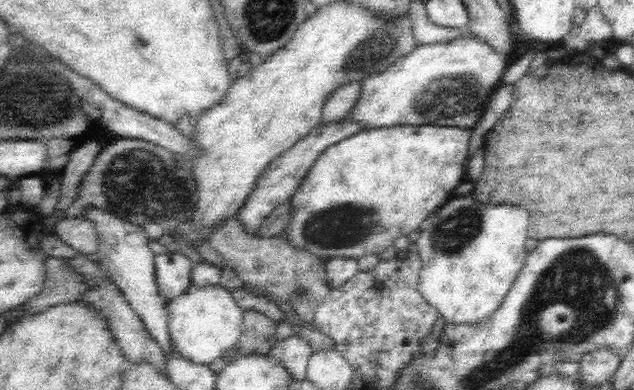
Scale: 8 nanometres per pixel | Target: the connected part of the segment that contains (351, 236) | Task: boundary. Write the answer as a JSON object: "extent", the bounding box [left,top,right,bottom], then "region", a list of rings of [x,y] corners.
{"extent":[280,125,472,259],"region":[[[398,125],[382,128],[361,129],[354,132],[352,136],[343,138],[338,142],[334,142],[328,149],[325,149],[318,158],[312,162],[312,166],[308,168],[298,188],[294,190],[294,194],[290,196],[290,218],[286,218],[286,226],[280,232],[280,237],[284,239],[284,243],[288,243],[290,247],[316,255],[319,258],[353,258],[358,259],[365,254],[375,254],[384,251],[388,246],[392,245],[394,240],[400,234],[409,234],[413,230],[418,230],[420,223],[428,216],[431,211],[439,208],[446,202],[446,198],[462,181],[465,181],[466,174],[467,151],[469,150],[469,138],[472,128],[462,128],[460,126],[438,126],[438,125]]]}

